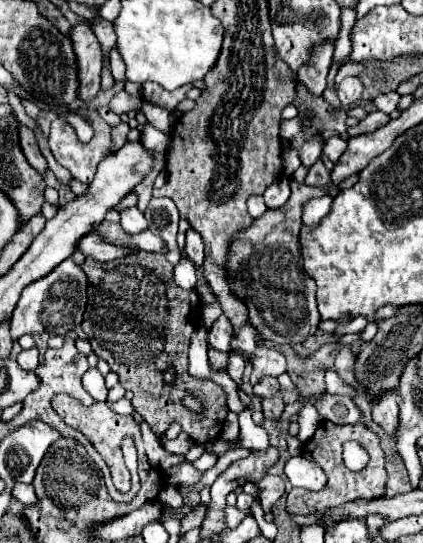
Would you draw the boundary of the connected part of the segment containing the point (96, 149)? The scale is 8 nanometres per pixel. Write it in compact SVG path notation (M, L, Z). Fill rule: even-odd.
M79 109L77 113L83 113L85 117L89 117L89 121L91 121L91 125L93 125L93 129L95 129L95 137L93 137L87 145L81 145L81 143L77 141L75 131L71 129L71 125L67 125L67 120L64 117L56 117L51 123L48 146L53 157L57 159L57 163L63 165L65 169L69 169L69 173L73 175L73 179L77 179L77 181L81 181L81 183L91 183L91 181L93 181L93 175L95 175L95 171L97 171L99 161L101 161L101 159L107 155L107 151L109 151L109 145L111 145L111 133L109 133L109 131L111 131L111 127L109 127L109 125L97 115L97 111L93 111L93 109Z

